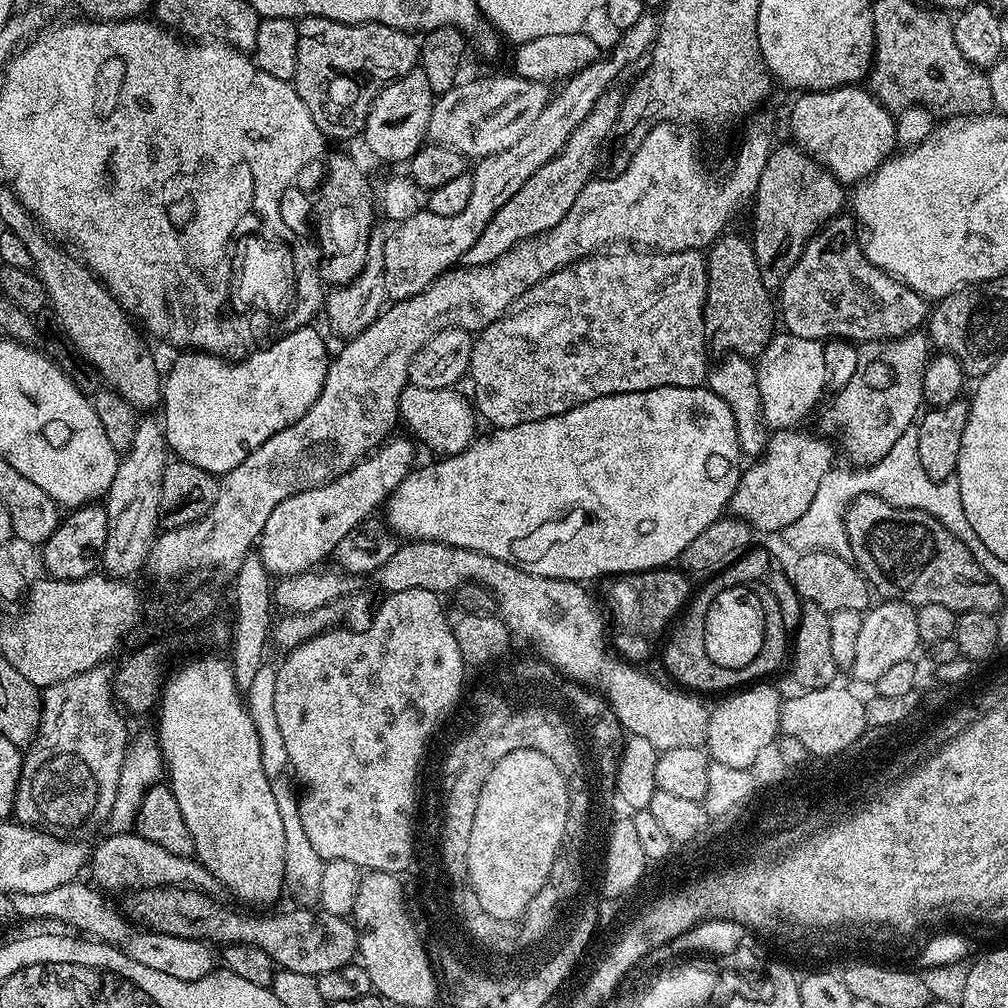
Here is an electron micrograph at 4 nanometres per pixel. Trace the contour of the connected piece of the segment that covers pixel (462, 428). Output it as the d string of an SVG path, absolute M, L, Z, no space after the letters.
M409 384L400 395L400 420L408 423L409 430L413 432L411 435L421 445L424 443L430 451L440 452L436 454L441 457L457 456L478 436L478 431L476 432L478 413L473 401L465 393L464 396L456 388L426 390Z

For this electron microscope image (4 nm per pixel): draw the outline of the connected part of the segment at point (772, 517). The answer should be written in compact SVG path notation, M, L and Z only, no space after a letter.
M799 427L777 428L769 437L768 447L763 456L753 459L752 464L740 473L740 481L732 495L731 515L752 525L757 533L783 533L790 522L798 522L814 494L833 471L832 448L820 436L812 432L800 432Z

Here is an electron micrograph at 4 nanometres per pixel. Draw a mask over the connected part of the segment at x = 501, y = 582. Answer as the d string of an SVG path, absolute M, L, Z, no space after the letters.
M414 540L411 542L401 543L399 547L397 547L394 558L390 558L390 562L386 562L386 566L382 566L380 568L378 579L380 579L381 586L385 588L383 591L388 594L401 592L402 590L430 590L437 594L445 594L444 592L452 594L455 593L456 587L462 582L480 584L483 588L488 588L492 591L494 604L498 609L500 619L503 620L505 626L508 627L509 633L511 633L513 637L521 636L526 643L533 644L533 646L540 651L537 653L539 653L544 660L549 662L552 667L560 673L560 675L567 677L569 680L573 680L578 684L585 686L596 686L596 683L600 680L600 686L598 686L599 691L602 693L604 699L608 701L608 704L617 716L618 722L620 722L621 726L624 728L625 733L646 738L659 753L665 752L666 750L678 750L682 746L690 746L691 748L694 748L705 743L708 734L709 709L707 707L704 708L704 704L702 702L704 700L701 699L699 695L689 694L687 691L681 690L679 687L669 686L670 688L667 688L666 685L659 684L654 677L647 676L647 674L643 672L643 667L637 666L635 663L631 663L621 658L611 647L607 646L607 648L604 648L604 624L606 628L606 620L604 616L604 620L600 617L600 608L596 605L595 598L592 597L586 589L584 589L587 587L585 587L583 583L574 580L559 580L558 578L546 578L545 576L539 576L538 574L530 574L526 570L516 567L514 564L507 564L498 558L490 558L490 554L482 554L481 552L475 552L474 550L466 550L465 548L459 548L458 546L450 546L449 544L438 542L437 540Z

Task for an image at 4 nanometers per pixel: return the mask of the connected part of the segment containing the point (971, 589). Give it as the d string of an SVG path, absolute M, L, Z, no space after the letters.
M859 496L852 501L842 521L842 531L848 536L852 550L851 559L864 573L865 580L873 589L881 592L881 597L908 603L913 606L933 604L946 606L957 614L961 612L999 613L1005 607L1006 598L1000 587L988 577L988 571L974 558L974 554L938 518L922 510L896 508L877 496Z

